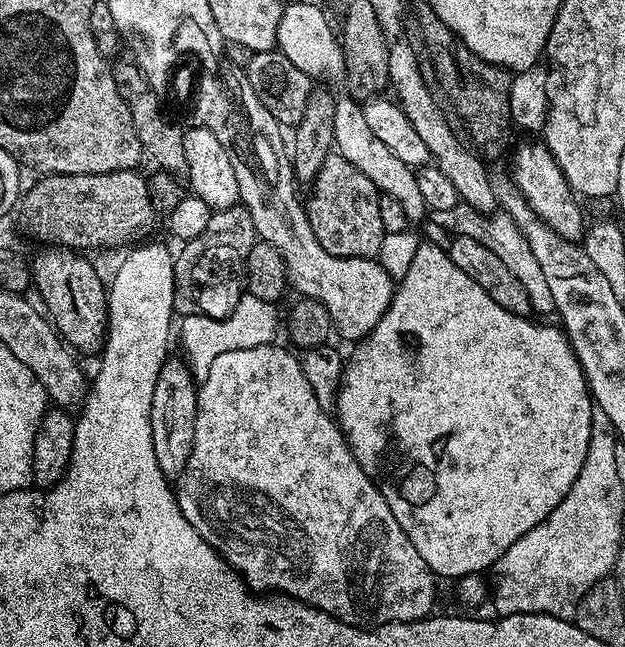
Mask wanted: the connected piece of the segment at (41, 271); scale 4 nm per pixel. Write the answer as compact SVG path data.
M44 246L39 250L41 252L36 257L31 257L30 260L32 284L40 291L40 296L44 299L42 308L48 319L52 321L52 327L59 332L60 339L77 353L99 353L104 346L104 337L108 334L108 290L105 277L103 280L96 273L95 266L84 257L87 255L81 254L79 251L59 246Z

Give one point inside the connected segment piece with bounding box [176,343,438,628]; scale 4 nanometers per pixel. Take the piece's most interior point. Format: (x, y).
(271, 485)

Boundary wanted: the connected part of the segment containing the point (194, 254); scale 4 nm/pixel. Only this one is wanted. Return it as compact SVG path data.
M238 202L233 208L213 211L206 230L187 241L174 260L173 313L179 317L206 316L212 320L228 319L236 311L243 293L244 263L258 242L251 216Z

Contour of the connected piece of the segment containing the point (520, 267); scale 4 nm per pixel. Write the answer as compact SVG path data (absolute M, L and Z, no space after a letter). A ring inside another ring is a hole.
M461 202L454 206L454 210L432 212L430 220L438 227L452 232L453 237L465 236L474 238L474 242L482 242L486 246L486 250L490 250L490 254L496 255L506 265L506 270L510 270L510 274L514 274L514 278L518 278L518 282L522 282L522 290L526 290L526 298L530 298L532 307L537 313L553 311L554 294L550 294L550 285L542 274L542 266L538 266L538 262L534 258L534 250L530 250L530 242L526 242L526 238L520 233L520 228L513 222L511 216L500 210L495 211L492 215L484 215L478 210L474 210L474 207Z

